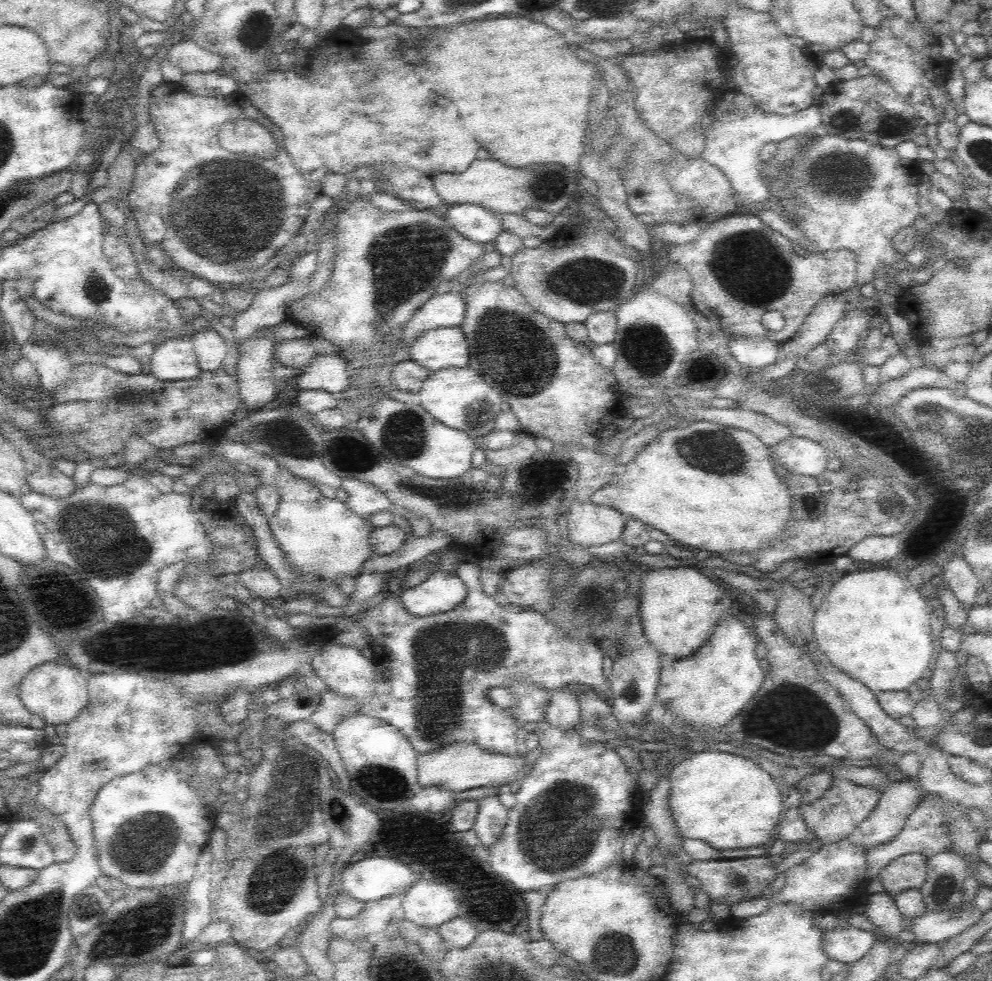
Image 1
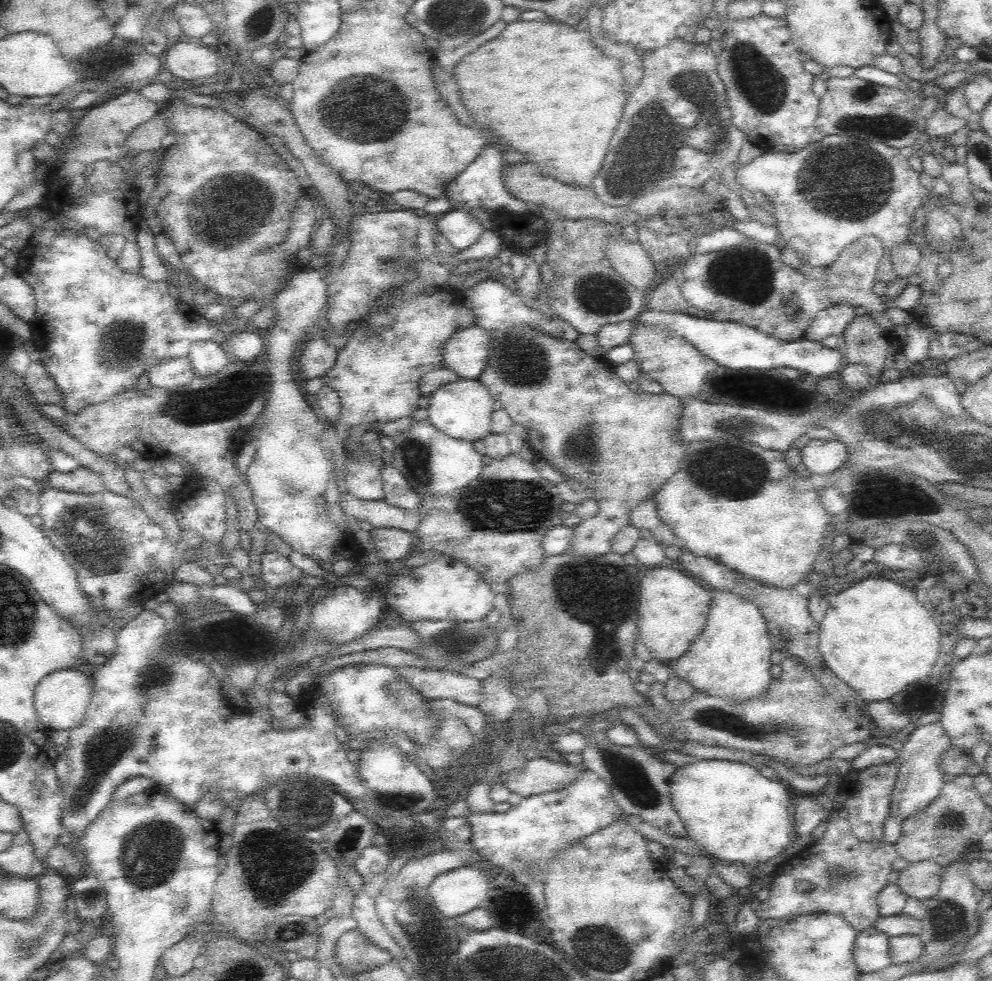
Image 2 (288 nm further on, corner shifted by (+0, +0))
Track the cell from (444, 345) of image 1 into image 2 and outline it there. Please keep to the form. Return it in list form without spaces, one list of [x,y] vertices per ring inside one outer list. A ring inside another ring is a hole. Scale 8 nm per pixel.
[[[468,326],[456,330],[444,344],[444,368],[458,374],[464,380],[480,380],[480,374],[488,366],[488,354],[492,352],[492,336],[480,326]]]

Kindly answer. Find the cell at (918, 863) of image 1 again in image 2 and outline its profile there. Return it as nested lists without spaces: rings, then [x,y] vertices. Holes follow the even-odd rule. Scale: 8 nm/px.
[[[920,860],[900,872],[900,890],[916,900],[932,900],[944,882],[944,866],[934,860]]]

